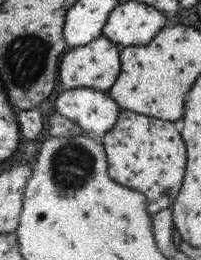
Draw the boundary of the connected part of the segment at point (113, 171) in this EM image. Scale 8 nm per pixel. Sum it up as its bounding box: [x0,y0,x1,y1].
[102,112,184,214]

